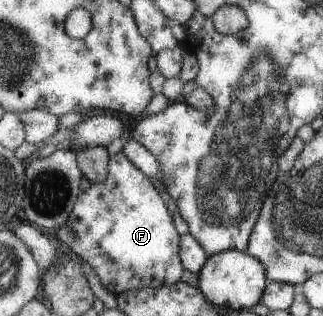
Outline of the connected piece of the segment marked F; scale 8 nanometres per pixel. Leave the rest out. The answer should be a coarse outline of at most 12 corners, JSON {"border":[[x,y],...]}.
{"border":[[123,152],[50,235],[114,295],[181,277],[181,237]]}

